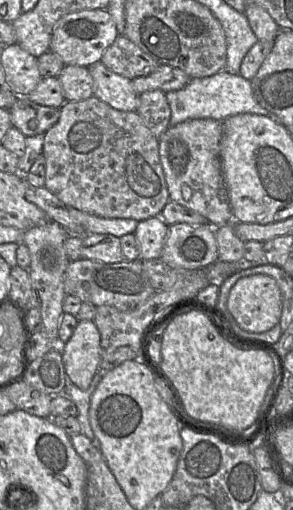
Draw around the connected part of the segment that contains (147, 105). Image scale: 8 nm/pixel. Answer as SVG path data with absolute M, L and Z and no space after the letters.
M161 90L140 94L136 112L158 140L170 127L171 109L167 102L166 93Z

